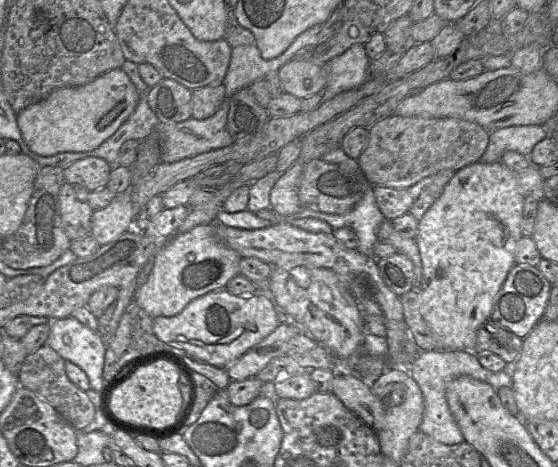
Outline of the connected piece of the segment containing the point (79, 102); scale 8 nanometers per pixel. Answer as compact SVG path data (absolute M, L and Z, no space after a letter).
M121 69L107 71L90 83L64 87L16 114L17 125L28 148L40 156L88 152L99 147L128 119L141 95Z

